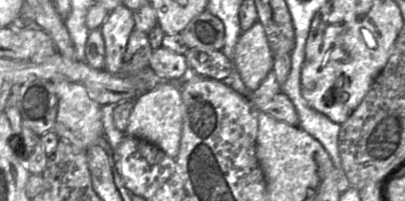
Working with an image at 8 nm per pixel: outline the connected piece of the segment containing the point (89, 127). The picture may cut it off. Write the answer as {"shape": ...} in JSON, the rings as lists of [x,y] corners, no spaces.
{"shape":[[[55,80],[53,86],[58,97],[54,132],[60,140],[87,150],[104,135],[101,106],[81,84]]]}

